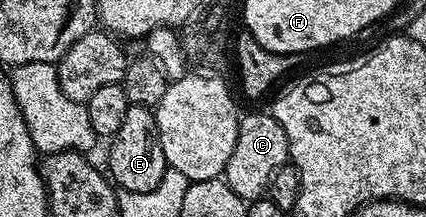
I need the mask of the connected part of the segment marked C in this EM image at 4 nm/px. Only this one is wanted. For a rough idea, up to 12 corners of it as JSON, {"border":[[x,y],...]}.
{"border":[[272,113],[240,115],[223,175],[256,200],[289,162]]}

